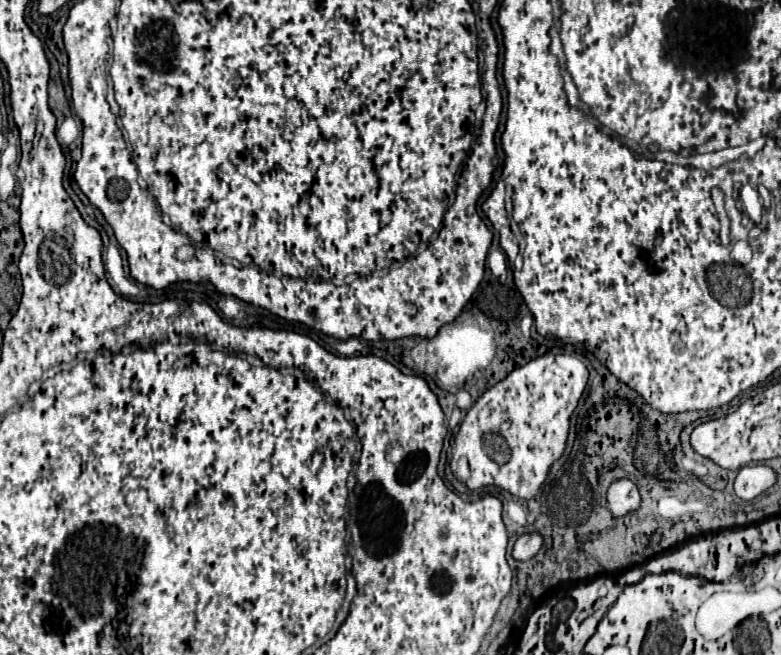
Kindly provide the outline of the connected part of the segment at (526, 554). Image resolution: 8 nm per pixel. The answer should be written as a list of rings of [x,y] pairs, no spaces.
[[[524,534],[516,540],[514,550],[512,550],[512,558],[514,560],[532,560],[540,548],[542,548],[540,534]]]

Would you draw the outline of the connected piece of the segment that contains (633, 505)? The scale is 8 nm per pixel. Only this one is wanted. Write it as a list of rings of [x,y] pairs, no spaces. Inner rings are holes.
[[[618,480],[608,488],[608,508],[614,516],[626,516],[638,510],[642,504],[640,490],[630,480]]]

